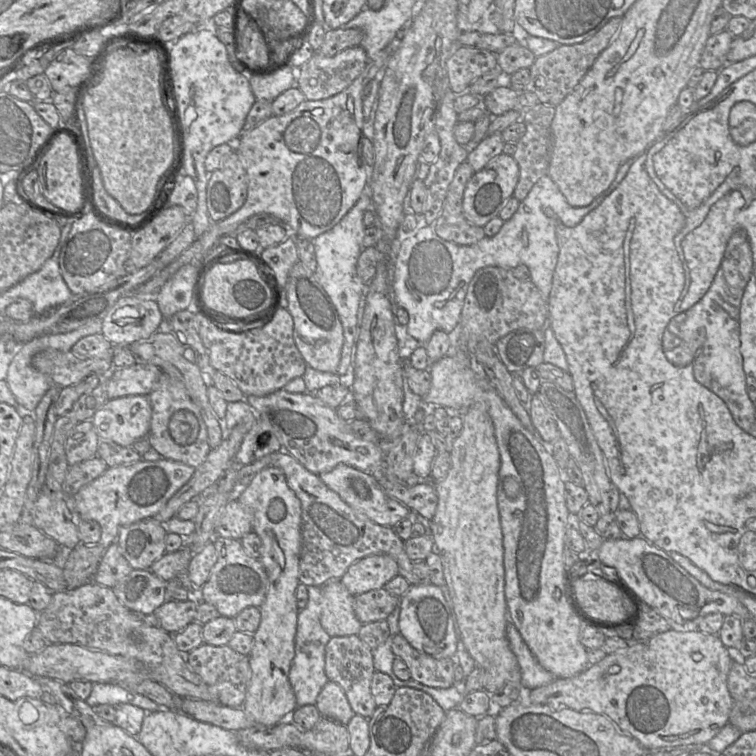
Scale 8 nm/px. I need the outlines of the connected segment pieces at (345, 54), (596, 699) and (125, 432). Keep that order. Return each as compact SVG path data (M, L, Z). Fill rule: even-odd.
M360 46L327 57L319 53L297 71L297 87L306 100L330 98L345 90L363 72L369 59Z
M679 628L656 634L643 641L630 641L625 649L619 649L614 653L607 654L600 662L589 665L582 672L569 678L556 678L552 683L525 692L524 699L530 704L548 705L551 708L568 707L576 711L592 711L602 714L612 720L622 732L636 739L646 750L656 751L660 749L671 749L684 745L705 746L727 723L733 707L732 699L728 687L727 676L730 666L736 655L728 649L721 641L720 637L713 634L705 634L696 628Z
M125 396L108 400L93 416L100 439L132 447L150 431L152 407L148 396Z

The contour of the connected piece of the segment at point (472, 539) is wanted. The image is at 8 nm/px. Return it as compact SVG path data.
M484 404L469 408L462 421L462 430L451 444L448 474L441 481L433 481L438 503L430 520L430 535L434 551L441 557L462 642L476 666L484 669L483 690L494 693L507 684L521 685L520 667L506 637L508 606L497 504L500 454L493 421Z

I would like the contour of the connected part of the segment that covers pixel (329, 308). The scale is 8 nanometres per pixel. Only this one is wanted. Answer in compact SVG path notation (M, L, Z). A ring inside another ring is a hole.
M298 261L290 270L285 292L287 310L292 316L295 345L305 363L320 372L337 374L344 342L343 327L336 307L311 272Z

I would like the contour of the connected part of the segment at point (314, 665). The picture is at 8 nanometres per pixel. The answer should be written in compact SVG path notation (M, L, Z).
M307 586L308 602L297 617L295 656L289 671L289 682L296 697L297 707L315 705L318 695L329 681L325 674L325 648L331 637L321 625L321 587Z

